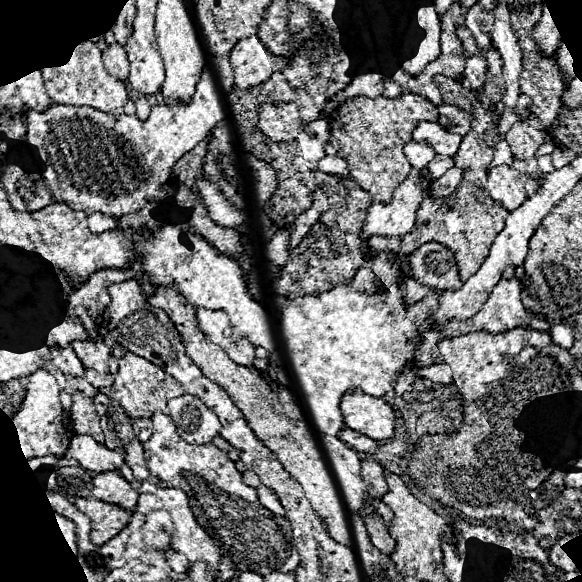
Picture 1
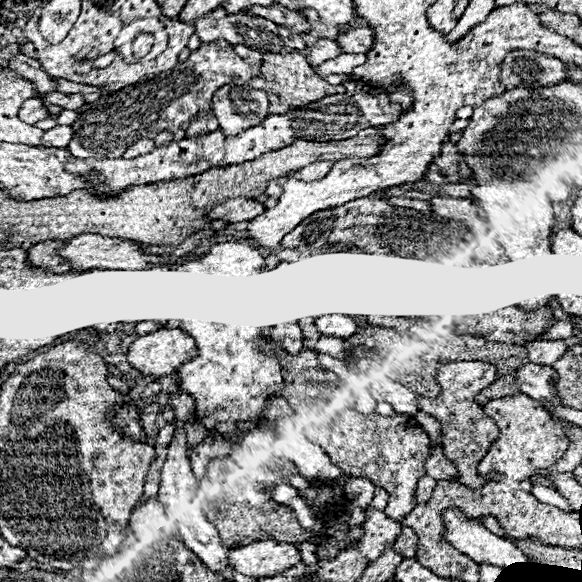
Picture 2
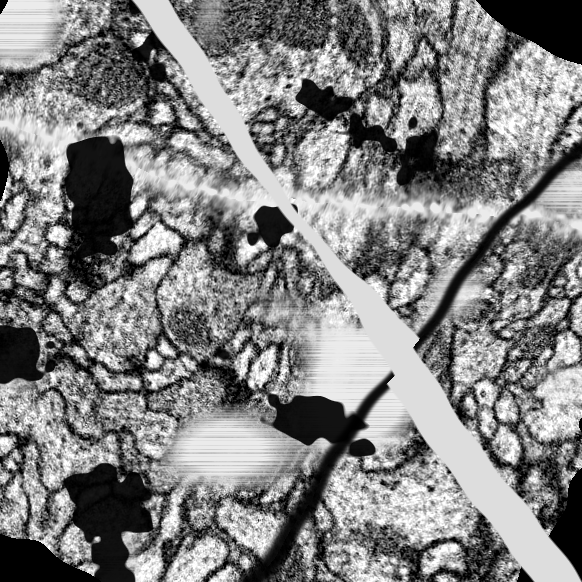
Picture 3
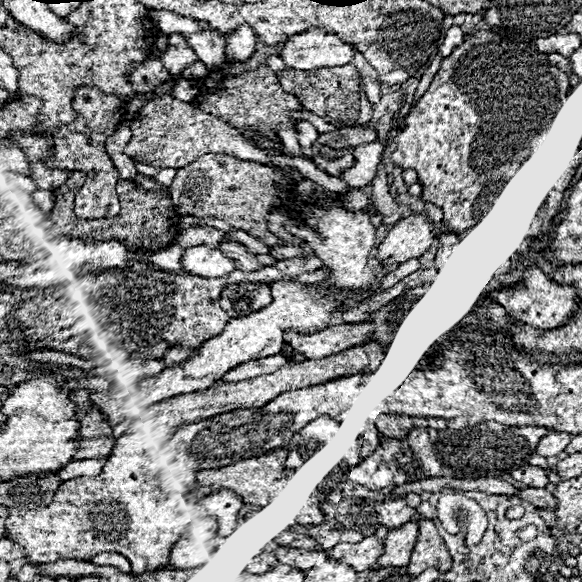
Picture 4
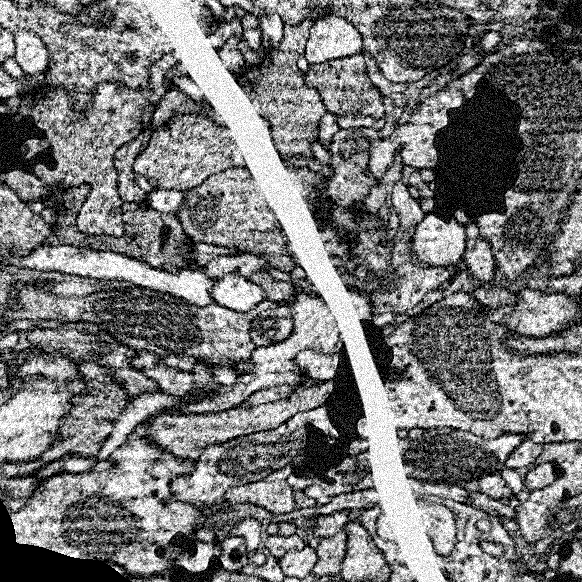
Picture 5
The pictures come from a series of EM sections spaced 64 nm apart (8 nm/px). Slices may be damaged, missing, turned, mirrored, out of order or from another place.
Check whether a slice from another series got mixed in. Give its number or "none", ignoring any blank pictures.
none

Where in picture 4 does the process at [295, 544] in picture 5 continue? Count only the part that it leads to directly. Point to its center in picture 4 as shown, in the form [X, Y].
[302, 559]

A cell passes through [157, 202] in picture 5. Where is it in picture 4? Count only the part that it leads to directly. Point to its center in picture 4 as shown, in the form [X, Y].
[166, 176]

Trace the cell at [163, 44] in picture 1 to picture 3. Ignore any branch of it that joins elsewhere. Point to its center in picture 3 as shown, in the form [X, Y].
[197, 558]

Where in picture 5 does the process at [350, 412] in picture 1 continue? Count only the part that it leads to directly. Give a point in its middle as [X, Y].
[440, 240]

